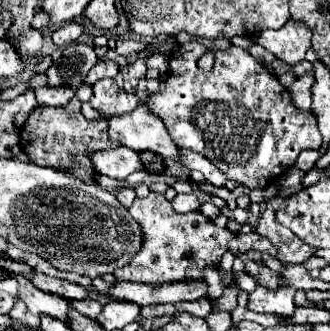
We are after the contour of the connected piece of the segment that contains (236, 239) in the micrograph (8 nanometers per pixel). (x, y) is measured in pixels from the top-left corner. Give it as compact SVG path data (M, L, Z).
M151 192L147 198L135 198L129 214L139 222L143 230L143 250L131 258L131 262L113 272L115 282L139 282L139 284L165 284L183 280L203 280L207 266L219 266L225 252L235 256L257 250L261 254L277 256L275 246L259 234L233 234L227 228L217 228L209 218L197 212L179 214L171 208L171 202L163 194Z

